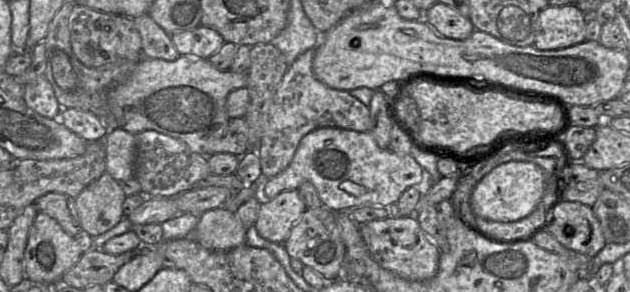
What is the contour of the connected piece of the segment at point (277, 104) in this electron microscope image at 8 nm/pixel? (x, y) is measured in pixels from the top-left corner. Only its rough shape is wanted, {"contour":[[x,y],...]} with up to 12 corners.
{"contour":[[315,48],[289,66],[256,152],[262,175],[320,128],[371,129],[370,110],[320,82]]}

